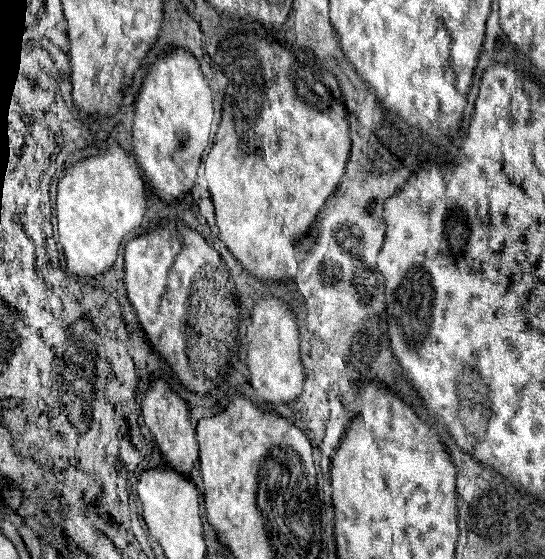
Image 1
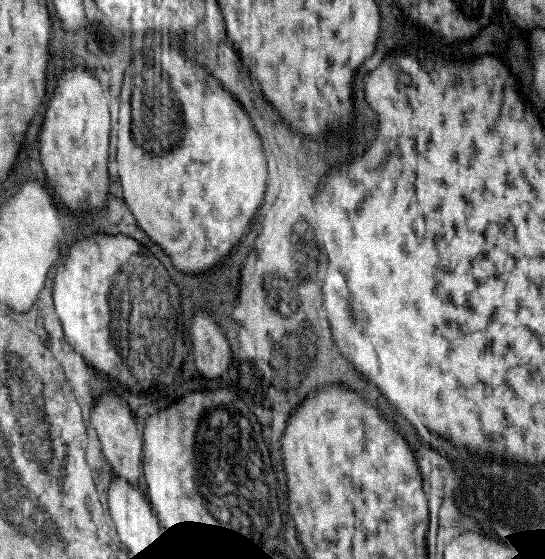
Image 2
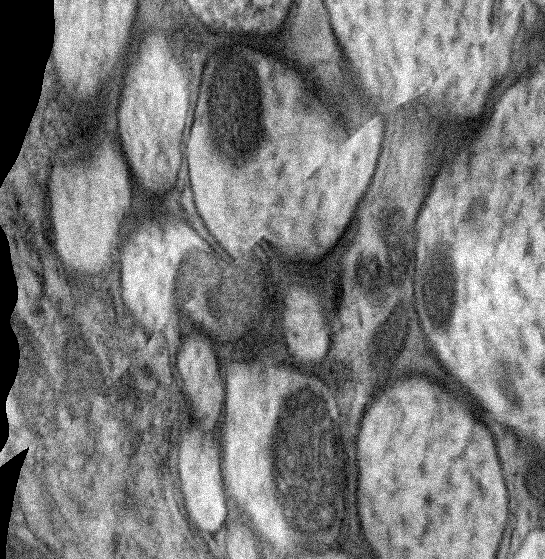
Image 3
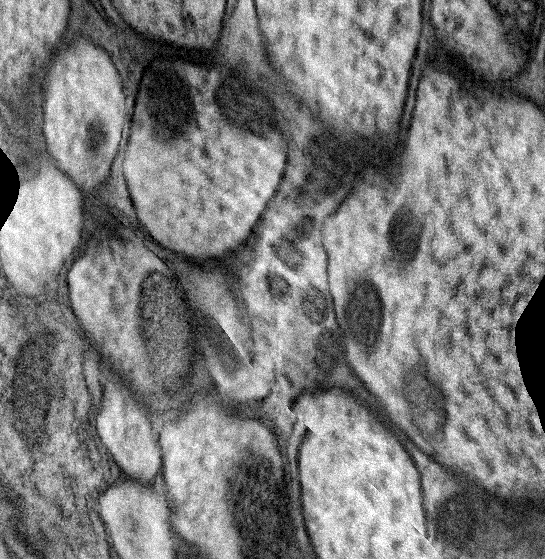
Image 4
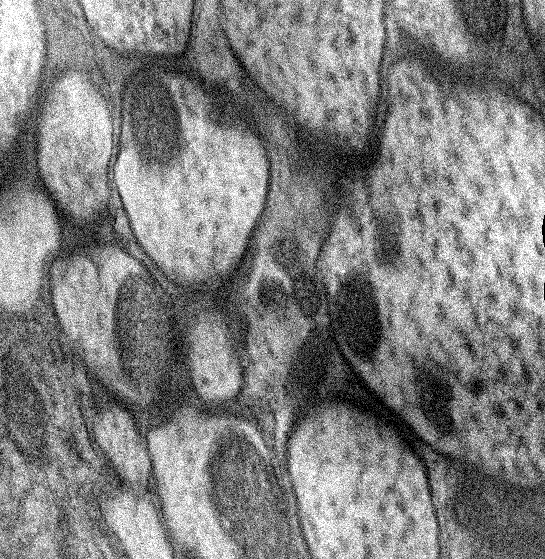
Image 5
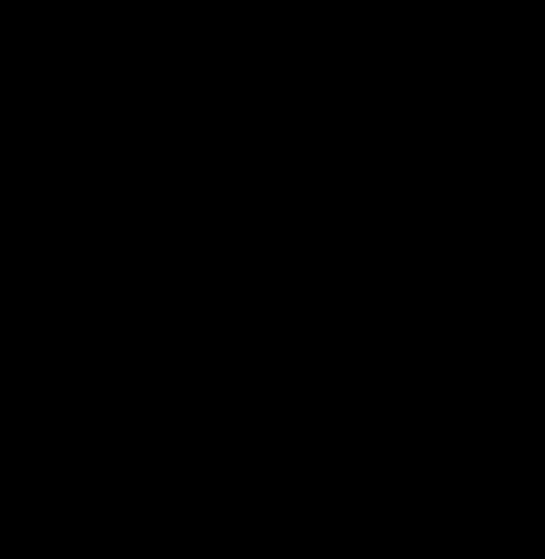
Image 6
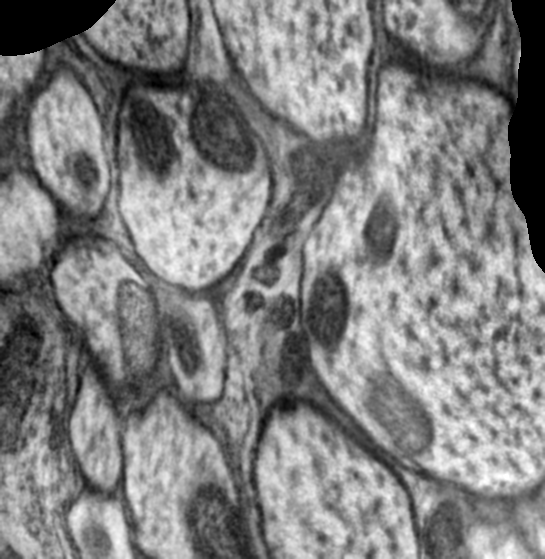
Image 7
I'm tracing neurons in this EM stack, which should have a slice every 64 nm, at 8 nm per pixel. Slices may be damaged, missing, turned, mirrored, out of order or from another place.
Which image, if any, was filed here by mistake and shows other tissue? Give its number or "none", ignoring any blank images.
none

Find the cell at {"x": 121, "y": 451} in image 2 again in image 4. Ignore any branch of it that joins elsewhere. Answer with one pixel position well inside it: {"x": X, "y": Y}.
{"x": 124, "y": 429}

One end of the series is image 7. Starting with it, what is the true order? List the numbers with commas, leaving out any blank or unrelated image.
7, 4, 1, 5, 3, 2

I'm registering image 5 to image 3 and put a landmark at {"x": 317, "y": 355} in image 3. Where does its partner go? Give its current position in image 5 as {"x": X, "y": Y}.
{"x": 230, "y": 396}

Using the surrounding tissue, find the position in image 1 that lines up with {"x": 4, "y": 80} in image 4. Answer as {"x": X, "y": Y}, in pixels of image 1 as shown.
{"x": 95, "y": 79}

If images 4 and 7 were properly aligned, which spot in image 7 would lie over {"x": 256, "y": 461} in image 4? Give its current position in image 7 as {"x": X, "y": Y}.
{"x": 208, "y": 479}

